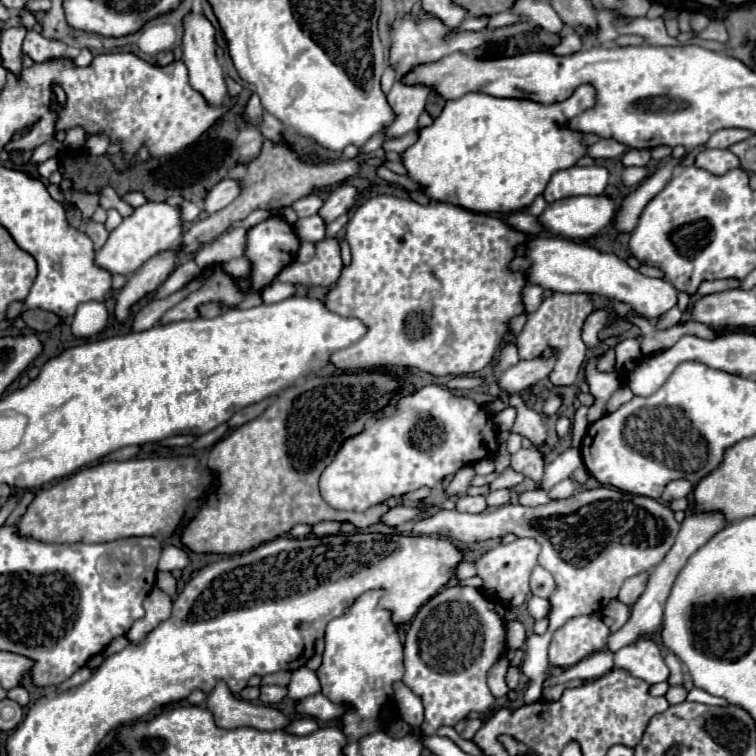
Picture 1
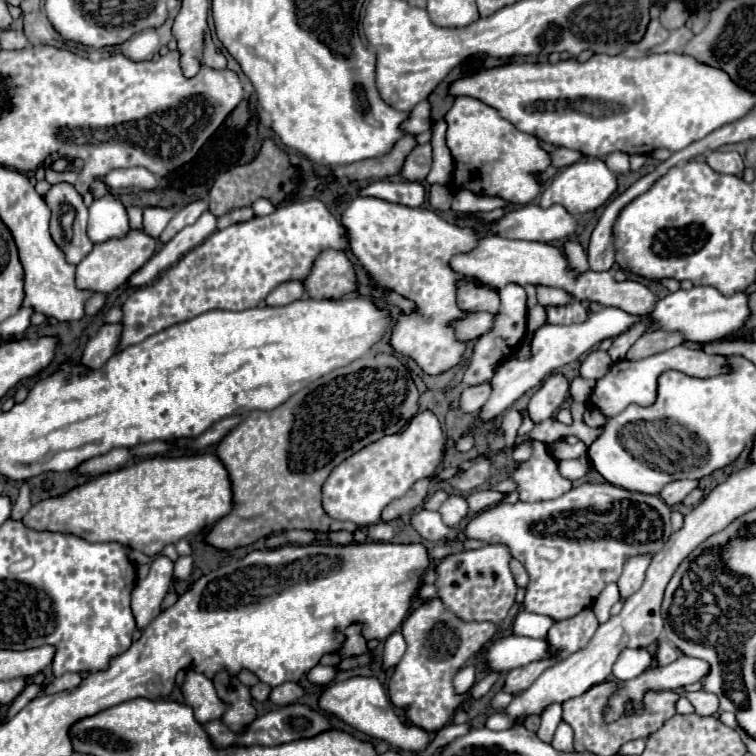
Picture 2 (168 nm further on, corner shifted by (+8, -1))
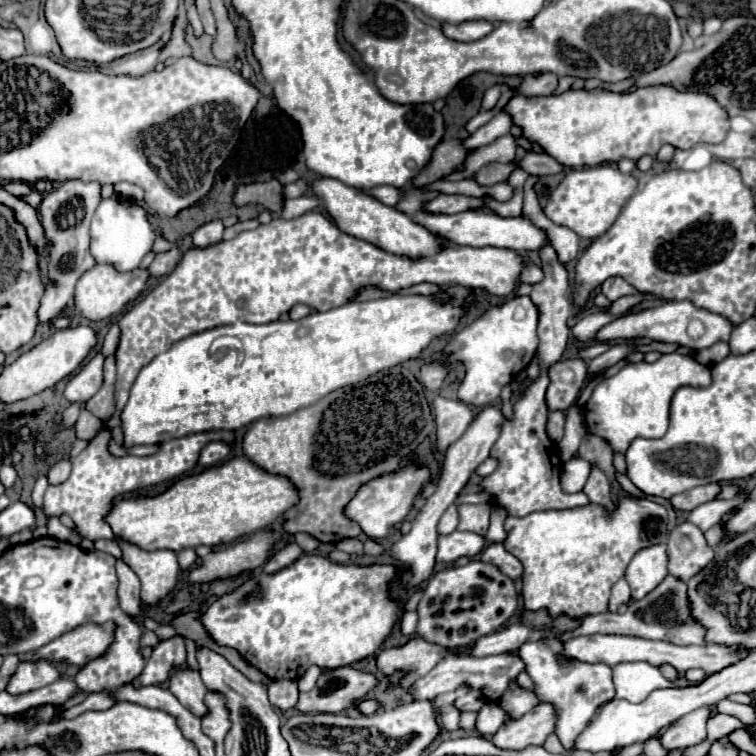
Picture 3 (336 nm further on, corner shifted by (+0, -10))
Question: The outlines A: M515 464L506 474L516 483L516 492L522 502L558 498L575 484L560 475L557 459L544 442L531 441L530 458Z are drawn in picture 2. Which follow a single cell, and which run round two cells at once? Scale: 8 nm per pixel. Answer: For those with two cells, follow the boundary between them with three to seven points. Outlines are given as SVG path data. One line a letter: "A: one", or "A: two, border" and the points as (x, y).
A: one

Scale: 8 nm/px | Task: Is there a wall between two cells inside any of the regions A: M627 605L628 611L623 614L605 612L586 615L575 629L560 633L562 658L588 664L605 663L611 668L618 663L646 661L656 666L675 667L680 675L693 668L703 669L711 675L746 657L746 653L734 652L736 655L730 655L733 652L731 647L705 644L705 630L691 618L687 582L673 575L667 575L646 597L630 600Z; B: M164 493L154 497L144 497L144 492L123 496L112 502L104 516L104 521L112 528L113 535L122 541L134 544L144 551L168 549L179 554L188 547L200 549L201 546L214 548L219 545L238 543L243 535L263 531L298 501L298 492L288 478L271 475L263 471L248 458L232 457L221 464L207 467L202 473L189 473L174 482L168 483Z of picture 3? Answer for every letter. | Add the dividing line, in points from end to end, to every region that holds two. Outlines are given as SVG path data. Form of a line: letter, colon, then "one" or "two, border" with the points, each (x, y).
A: two, border (563, 642), (574, 636), (600, 633), (641, 636), (682, 646), (705, 644)
B: one

